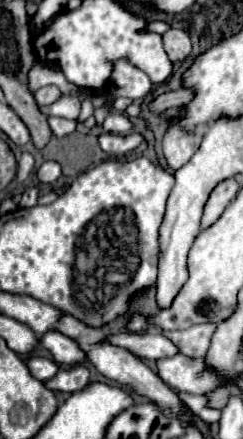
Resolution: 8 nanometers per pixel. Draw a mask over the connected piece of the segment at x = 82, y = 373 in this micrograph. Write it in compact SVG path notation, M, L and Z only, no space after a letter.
M77 366L73 370L59 370L53 378L45 380L43 384L49 388L49 390L59 390L59 392L77 392L81 390L89 380L89 370L85 366Z

